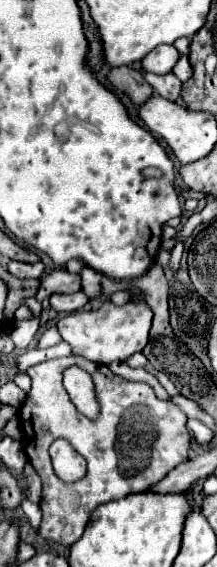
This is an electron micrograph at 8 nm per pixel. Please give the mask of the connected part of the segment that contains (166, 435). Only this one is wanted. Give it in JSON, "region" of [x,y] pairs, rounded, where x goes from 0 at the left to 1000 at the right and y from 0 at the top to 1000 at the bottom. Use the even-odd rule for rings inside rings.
{"region":[[[364,628],[189,638],[143,646],[124,660],[152,681],[88,723],[88,741],[115,797],[198,847],[198,878],[180,889],[198,917],[180,942],[207,952],[327,963],[382,942],[419,903],[456,889],[677,864],[871,808],[880,765],[853,751],[862,734],[816,713],[733,705],[687,677],[594,674],[521,660],[493,642],[447,642]],[[336,642],[429,663],[447,705],[465,713],[465,727],[438,741],[392,737],[290,684],[290,653]],[[263,772],[309,776],[401,811],[401,836],[382,847],[300,854],[253,840],[226,787]],[[300,928],[327,928],[327,942],[290,942]]]}

